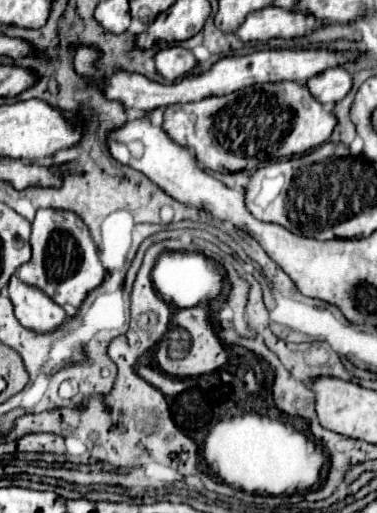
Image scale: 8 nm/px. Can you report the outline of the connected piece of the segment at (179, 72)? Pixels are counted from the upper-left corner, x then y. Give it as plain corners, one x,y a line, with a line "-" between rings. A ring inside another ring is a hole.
179,45
165,47
165,49
157,51
157,55
155,55
155,69
167,81
175,81
175,79
187,75
195,67
195,63
197,63
197,59
193,57
193,53

